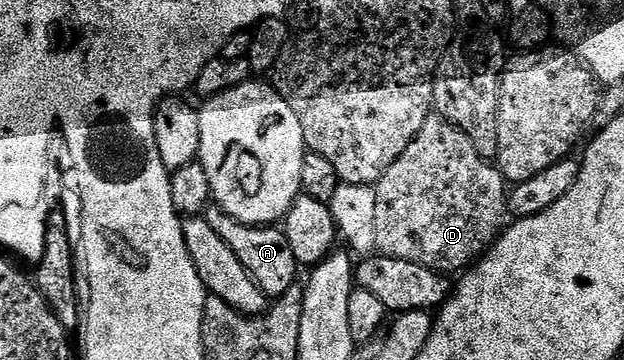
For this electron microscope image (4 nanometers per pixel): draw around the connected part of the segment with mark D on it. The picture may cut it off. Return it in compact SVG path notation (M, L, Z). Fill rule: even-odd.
M439 114L428 117L422 130L418 130L414 142L410 142L410 146L406 146L406 150L402 150L402 158L398 158L398 162L394 162L394 166L390 166L390 170L386 170L386 174L382 174L382 178L374 187L376 190L376 232L378 234L376 252L381 256L426 266L441 274L453 274L452 272L456 271L459 273L479 260L496 243L496 237L500 235L506 224L506 181L500 173L499 167L491 159L485 158L476 149L474 142L470 142L470 138L466 134L462 134L462 130L458 130L458 126L454 126L449 120L442 119Z

